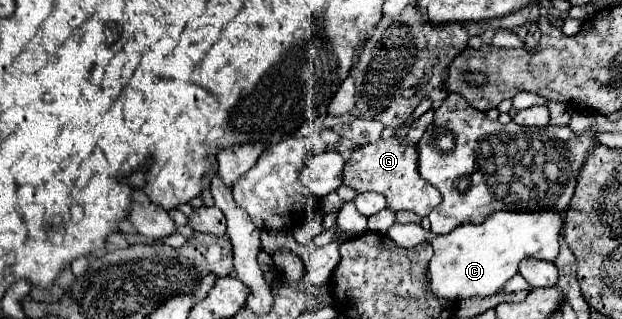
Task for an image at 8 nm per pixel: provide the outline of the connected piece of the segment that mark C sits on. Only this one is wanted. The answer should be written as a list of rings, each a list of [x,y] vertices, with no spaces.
[[[497,211],[481,225],[459,225],[447,235],[435,235],[415,223],[395,222],[385,236],[398,246],[410,249],[420,243],[433,241],[433,257],[427,267],[427,289],[445,301],[463,301],[471,297],[495,295],[503,285],[515,275],[521,259],[535,257],[543,261],[555,261],[559,255],[559,227],[561,213],[541,211],[541,213],[507,213]]]

